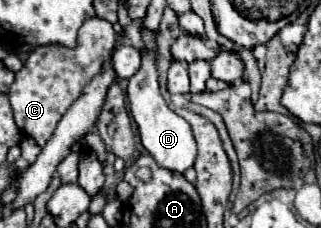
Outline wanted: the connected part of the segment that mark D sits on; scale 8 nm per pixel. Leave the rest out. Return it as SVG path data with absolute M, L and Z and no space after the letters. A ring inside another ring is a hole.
M140 24L140 34L142 34L142 40L146 40L154 46L150 46L148 50L142 52L142 64L140 64L138 72L128 82L126 92L128 92L128 102L130 102L130 114L132 114L134 122L138 124L138 132L140 132L140 140L142 140L144 148L154 156L154 160L168 170L184 172L186 168L190 168L194 164L196 142L194 142L190 124L184 118L180 118L176 112L172 112L160 94L158 66L156 66L156 56L158 56L156 32L150 32L148 28L144 28Z

